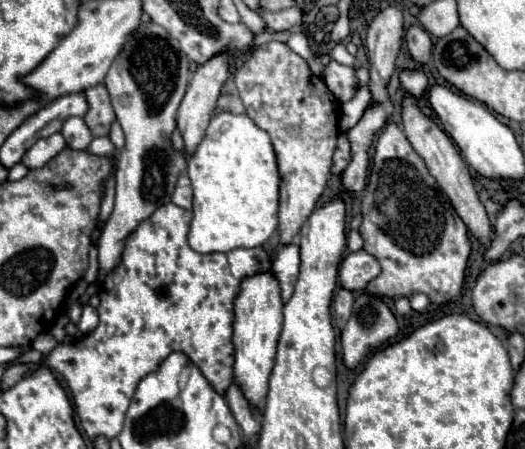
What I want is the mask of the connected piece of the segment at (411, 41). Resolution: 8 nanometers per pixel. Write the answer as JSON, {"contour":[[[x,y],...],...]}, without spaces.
{"contour":[[[419,25],[409,27],[407,33],[405,33],[405,41],[407,41],[407,49],[409,49],[411,57],[417,63],[427,63],[429,61],[433,43],[431,43],[431,39],[429,39],[429,35],[427,35],[425,29],[421,29]]]}

